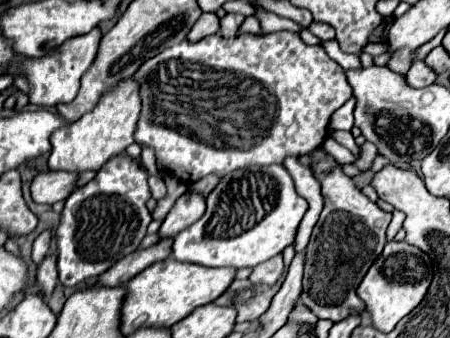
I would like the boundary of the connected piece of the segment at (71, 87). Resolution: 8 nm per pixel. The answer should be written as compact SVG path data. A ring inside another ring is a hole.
M93 28L89 34L67 40L65 46L59 48L59 52L53 52L45 58L27 58L23 62L23 74L27 76L31 86L29 102L41 108L49 108L59 102L71 102L77 96L81 76L89 70L89 64L95 60L99 40L101 40L101 32L99 28Z

